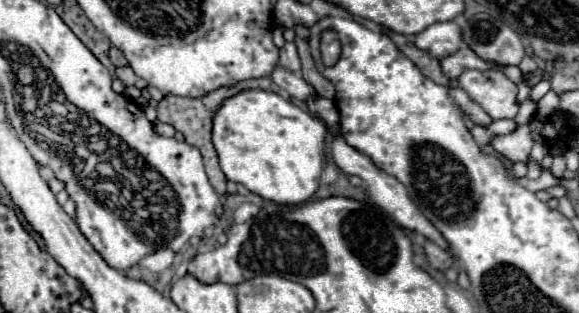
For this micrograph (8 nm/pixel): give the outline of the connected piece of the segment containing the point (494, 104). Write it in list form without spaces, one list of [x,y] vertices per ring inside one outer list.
[[[463,71],[459,75],[461,89],[479,103],[491,119],[515,119],[519,111],[517,85],[501,71]]]

